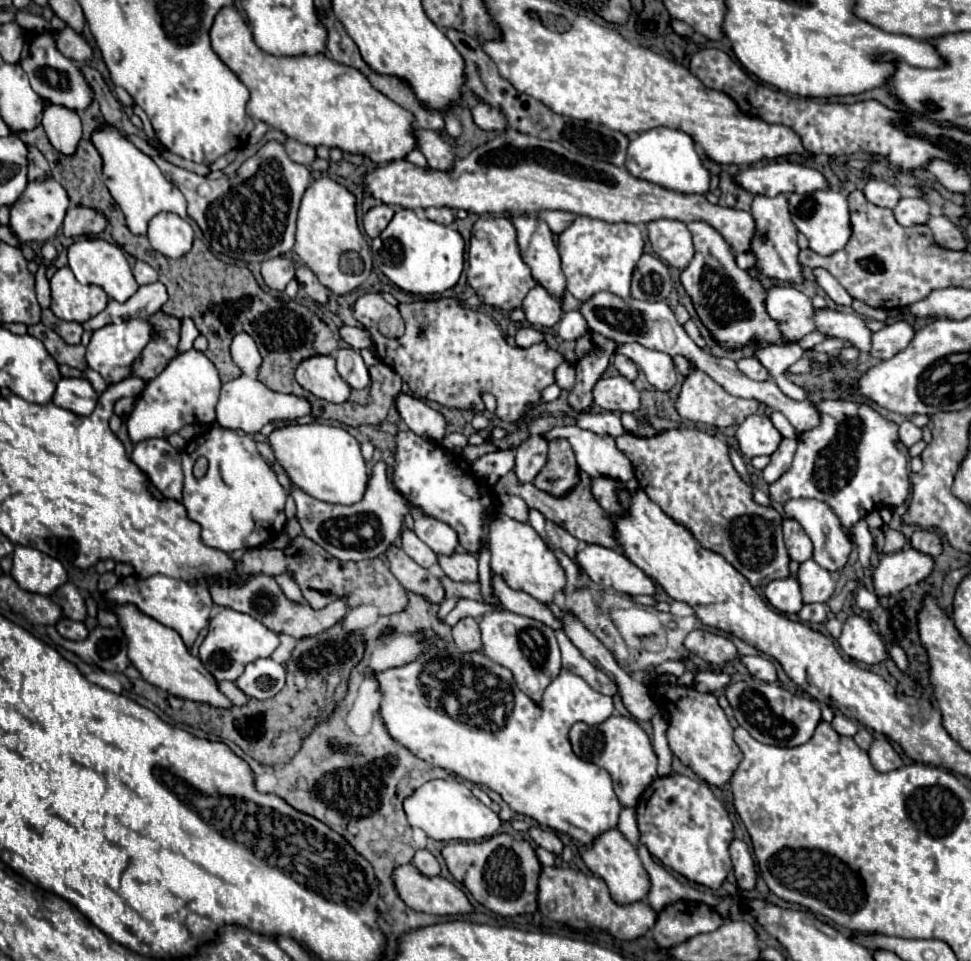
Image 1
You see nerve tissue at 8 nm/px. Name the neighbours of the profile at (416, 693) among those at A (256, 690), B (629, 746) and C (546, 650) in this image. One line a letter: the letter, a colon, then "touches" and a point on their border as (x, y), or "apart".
A: apart
B: touches (593, 762)
C: touches (517, 682)

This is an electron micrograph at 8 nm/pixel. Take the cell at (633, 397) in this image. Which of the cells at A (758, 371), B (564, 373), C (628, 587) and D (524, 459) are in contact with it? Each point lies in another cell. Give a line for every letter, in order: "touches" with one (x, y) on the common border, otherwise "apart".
A: apart
B: apart
C: apart
D: apart

